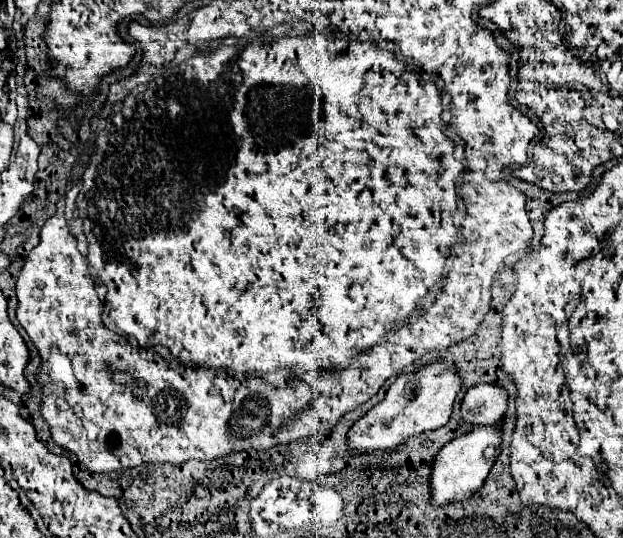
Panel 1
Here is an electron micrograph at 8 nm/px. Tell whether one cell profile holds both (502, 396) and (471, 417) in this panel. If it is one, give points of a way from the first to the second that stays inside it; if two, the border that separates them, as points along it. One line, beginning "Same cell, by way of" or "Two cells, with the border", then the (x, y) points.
Same cell, by way of (490, 415)

